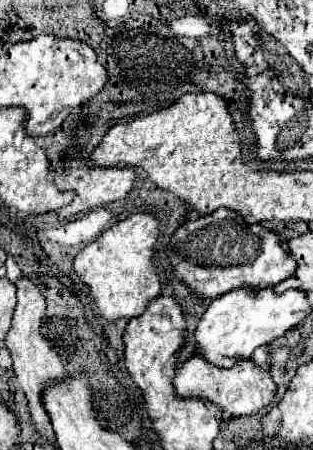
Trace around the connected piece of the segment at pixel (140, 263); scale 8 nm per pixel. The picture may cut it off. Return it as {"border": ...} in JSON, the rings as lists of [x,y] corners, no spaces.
{"border":[[[136,213],[112,225],[74,257],[74,269],[78,277],[90,287],[90,295],[96,303],[98,313],[108,321],[142,315],[146,305],[160,295],[160,279],[156,267],[152,265],[152,253],[158,233],[158,221],[154,215]]]}

